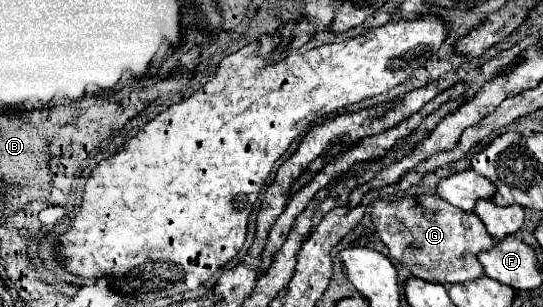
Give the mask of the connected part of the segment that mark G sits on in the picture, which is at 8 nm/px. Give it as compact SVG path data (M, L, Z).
M437 195L403 197L399 201L377 199L371 207L371 219L373 219L373 225L375 225L381 241L389 247L389 253L393 259L403 263L415 277L431 281L431 283L441 283L445 287L481 279L485 275L485 271L483 271L483 265L479 263L477 255L481 251L487 251L497 245L497 241L485 231L485 225L481 223L481 219L477 215L473 215L471 211L457 209L457 207L445 203Z

